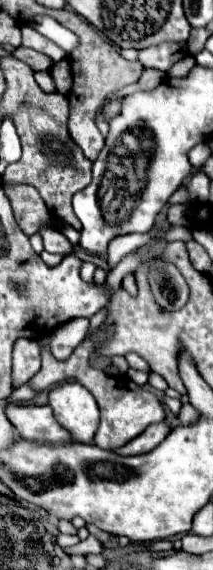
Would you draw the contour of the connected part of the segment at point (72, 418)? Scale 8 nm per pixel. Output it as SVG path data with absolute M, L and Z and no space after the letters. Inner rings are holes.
M64 382L50 390L48 400L56 420L66 426L74 442L90 444L100 422L94 396L80 382Z

